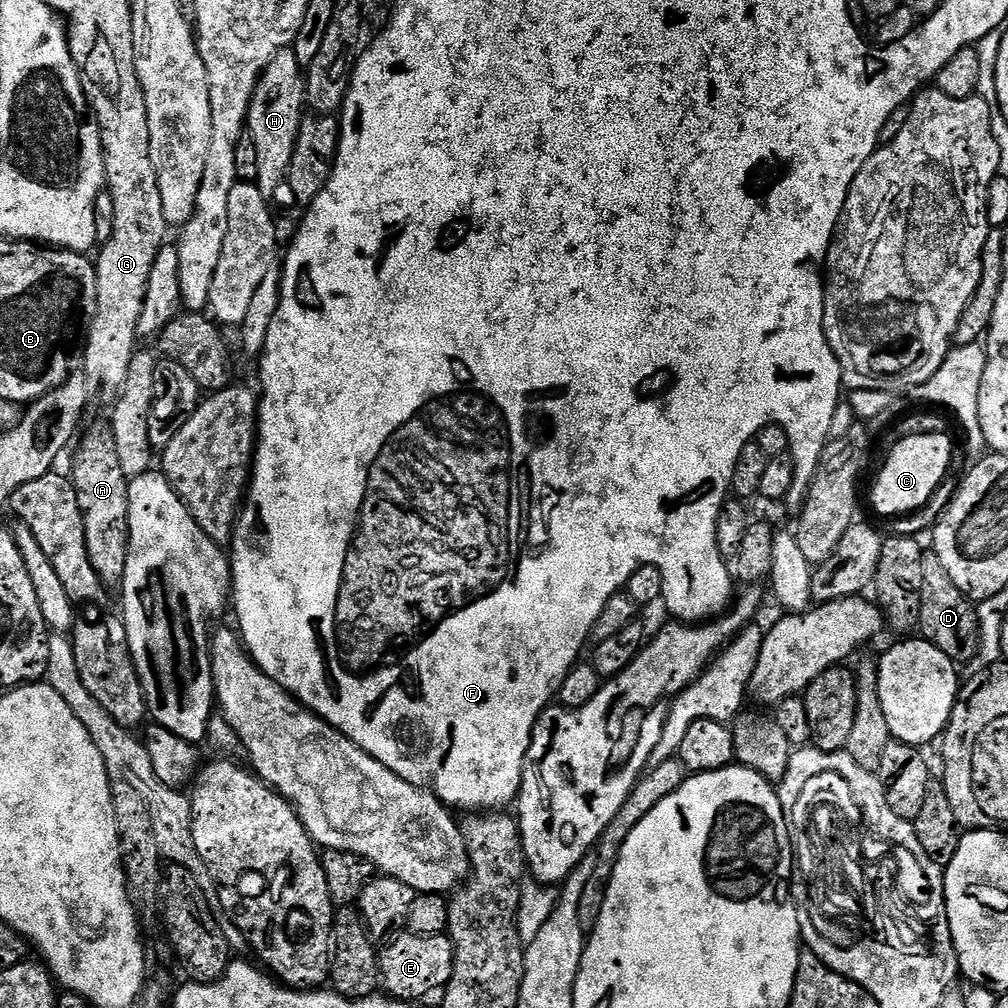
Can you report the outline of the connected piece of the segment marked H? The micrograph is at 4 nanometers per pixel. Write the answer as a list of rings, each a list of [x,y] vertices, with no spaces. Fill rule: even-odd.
[[[283,48],[270,58],[270,62],[265,66],[264,72],[260,76],[259,82],[252,95],[250,110],[248,111],[248,122],[246,125],[246,135],[254,138],[254,151],[258,154],[258,174],[254,183],[260,187],[263,196],[275,197],[274,194],[288,179],[290,162],[294,158],[294,146],[298,138],[300,123],[304,121],[306,115],[306,72],[298,62],[295,51],[292,48]]]

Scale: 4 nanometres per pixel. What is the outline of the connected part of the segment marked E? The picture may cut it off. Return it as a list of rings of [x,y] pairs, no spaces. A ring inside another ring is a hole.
[[[404,930],[393,935],[383,947],[378,952],[380,982],[383,991],[393,1000],[405,1002],[420,1000],[423,996],[430,995],[435,988],[436,991],[443,989],[452,977],[454,949],[447,935],[423,936],[417,932]]]

